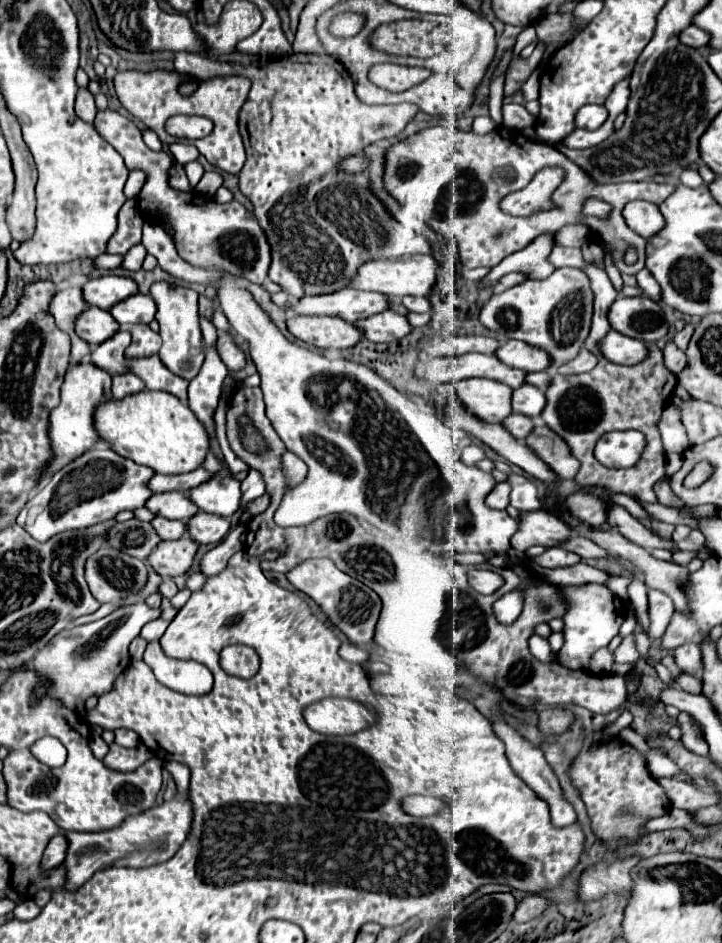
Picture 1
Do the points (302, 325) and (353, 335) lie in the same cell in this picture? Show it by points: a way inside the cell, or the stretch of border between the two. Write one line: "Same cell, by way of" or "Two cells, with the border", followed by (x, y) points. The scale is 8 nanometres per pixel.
Same cell, by way of (327, 323)

